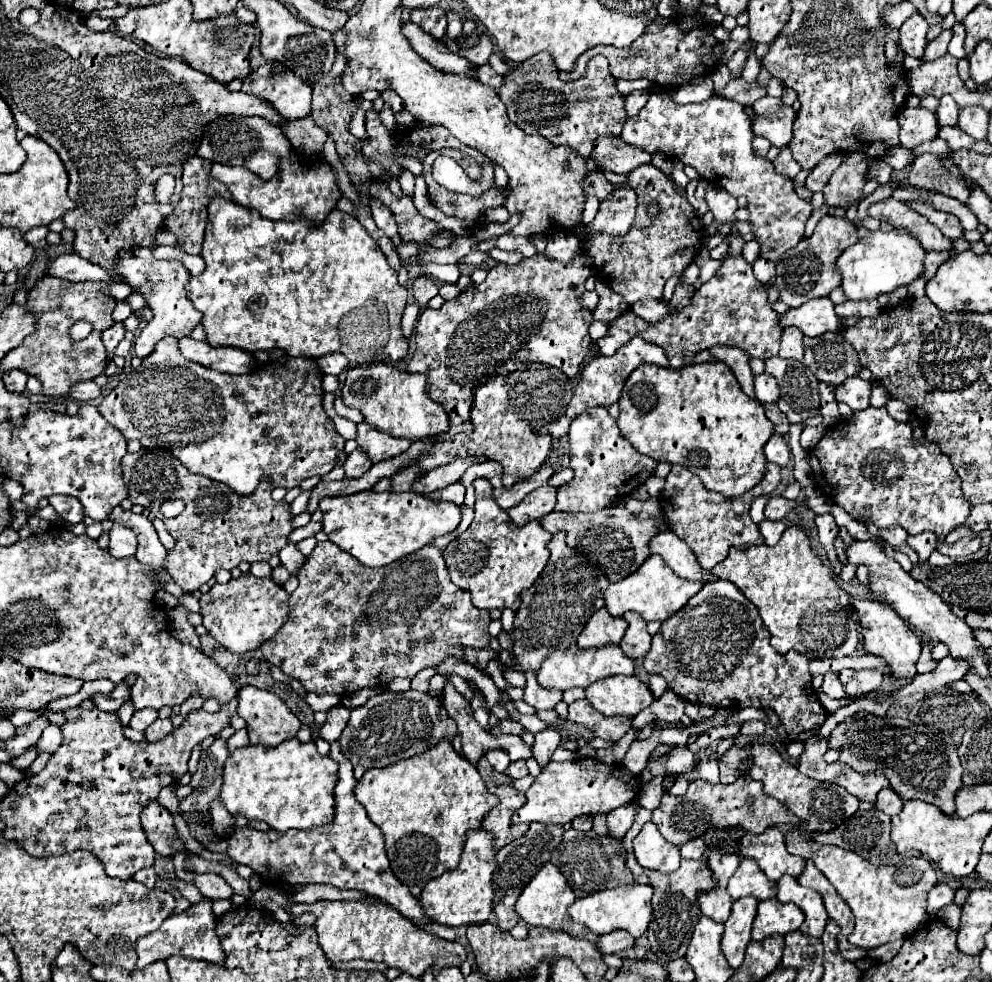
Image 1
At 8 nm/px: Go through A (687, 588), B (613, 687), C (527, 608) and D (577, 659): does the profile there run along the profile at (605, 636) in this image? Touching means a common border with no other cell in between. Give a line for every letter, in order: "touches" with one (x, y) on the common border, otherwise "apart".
A: touches (611, 614)
B: apart
C: touches (587, 622)
D: touches (597, 648)

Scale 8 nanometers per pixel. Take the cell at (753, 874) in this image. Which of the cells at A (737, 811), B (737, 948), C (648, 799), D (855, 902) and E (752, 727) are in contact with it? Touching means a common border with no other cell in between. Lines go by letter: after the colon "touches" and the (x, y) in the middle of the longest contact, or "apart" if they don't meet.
A: apart
B: touches (747, 896)
C: apart
D: apart
E: apart

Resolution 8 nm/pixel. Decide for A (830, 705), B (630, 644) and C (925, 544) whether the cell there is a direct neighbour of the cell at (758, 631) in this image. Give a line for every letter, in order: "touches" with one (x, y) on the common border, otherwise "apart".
A: touches (821, 704)
B: touches (649, 648)
C: apart

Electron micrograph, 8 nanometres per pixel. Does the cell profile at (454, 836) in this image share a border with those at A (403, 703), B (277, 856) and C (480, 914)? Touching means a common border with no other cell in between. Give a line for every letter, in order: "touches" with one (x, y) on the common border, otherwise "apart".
A: touches (403, 758)
B: touches (382, 835)
C: touches (459, 859)

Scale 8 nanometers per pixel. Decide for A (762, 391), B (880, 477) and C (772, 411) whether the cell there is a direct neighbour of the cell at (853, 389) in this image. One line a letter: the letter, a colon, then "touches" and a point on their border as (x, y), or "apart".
A: apart
B: touches (863, 409)
C: apart

